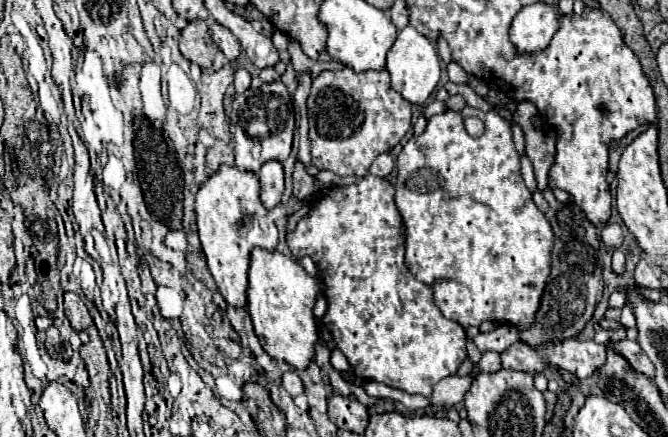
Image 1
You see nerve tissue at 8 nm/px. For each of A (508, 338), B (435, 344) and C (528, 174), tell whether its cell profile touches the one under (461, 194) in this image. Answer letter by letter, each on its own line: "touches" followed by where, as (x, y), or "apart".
A: touches (509, 325)
B: touches (404, 245)
C: touches (522, 177)

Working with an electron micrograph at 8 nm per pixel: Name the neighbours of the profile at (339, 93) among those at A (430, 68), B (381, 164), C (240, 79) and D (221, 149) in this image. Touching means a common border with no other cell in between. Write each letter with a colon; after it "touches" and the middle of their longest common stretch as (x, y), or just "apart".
A: touches (395, 89)
B: touches (375, 158)
C: apart
D: apart

